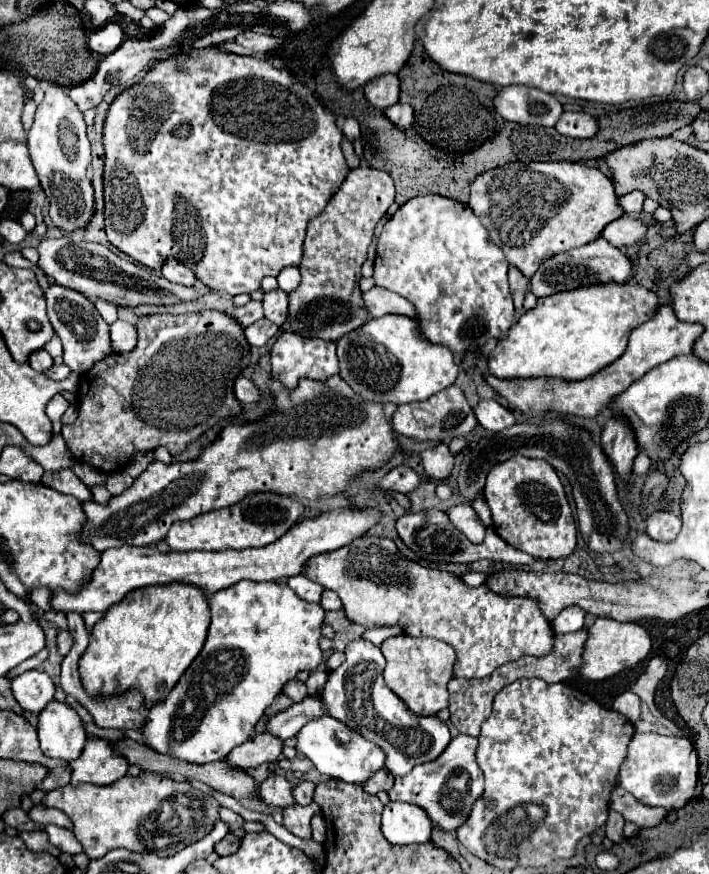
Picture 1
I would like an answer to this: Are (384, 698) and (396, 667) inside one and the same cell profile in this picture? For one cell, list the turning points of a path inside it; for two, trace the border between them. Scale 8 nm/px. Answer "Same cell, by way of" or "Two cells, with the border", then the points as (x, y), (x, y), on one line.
Two cells, with the border (380, 647), (386, 660), (383, 672), (385, 684), (407, 704), (411, 712), (419, 714), (419, 716), (437, 715)

